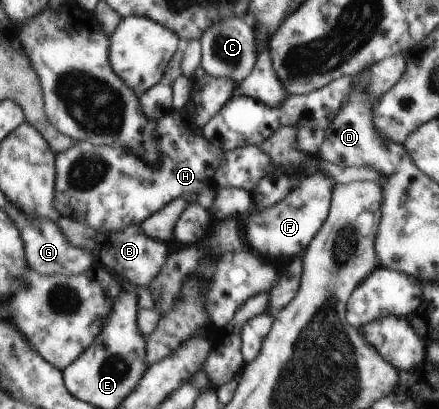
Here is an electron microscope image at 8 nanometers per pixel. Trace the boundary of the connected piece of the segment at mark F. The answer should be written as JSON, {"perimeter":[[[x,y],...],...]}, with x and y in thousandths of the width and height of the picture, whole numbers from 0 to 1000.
{"perimeter":[[[722,416],[713,430],[695,435],[672,465],[663,465],[663,474],[638,489],[636,499],[622,499],[604,513],[574,509],[567,523],[544,533],[560,560],[567,606],[626,641],[642,636],[647,626],[688,626],[745,533],[759,460],[759,440],[736,416]]]}

